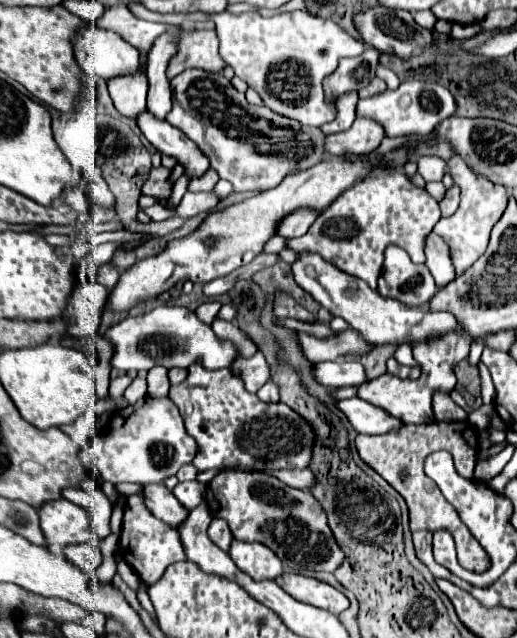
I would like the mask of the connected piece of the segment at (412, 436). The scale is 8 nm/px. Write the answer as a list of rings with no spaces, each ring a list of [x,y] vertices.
[[[430,422],[430,424],[404,424],[402,430],[382,436],[356,436],[356,448],[360,458],[372,466],[392,488],[402,494],[410,510],[410,528],[416,530],[448,530],[456,542],[458,562],[462,568],[472,572],[486,572],[490,568],[490,558],[478,540],[468,532],[468,528],[458,518],[456,510],[446,502],[434,480],[424,476],[424,460],[434,450],[446,450],[452,454],[458,474],[464,478],[474,478],[476,454],[478,454],[478,430],[470,422]]]

